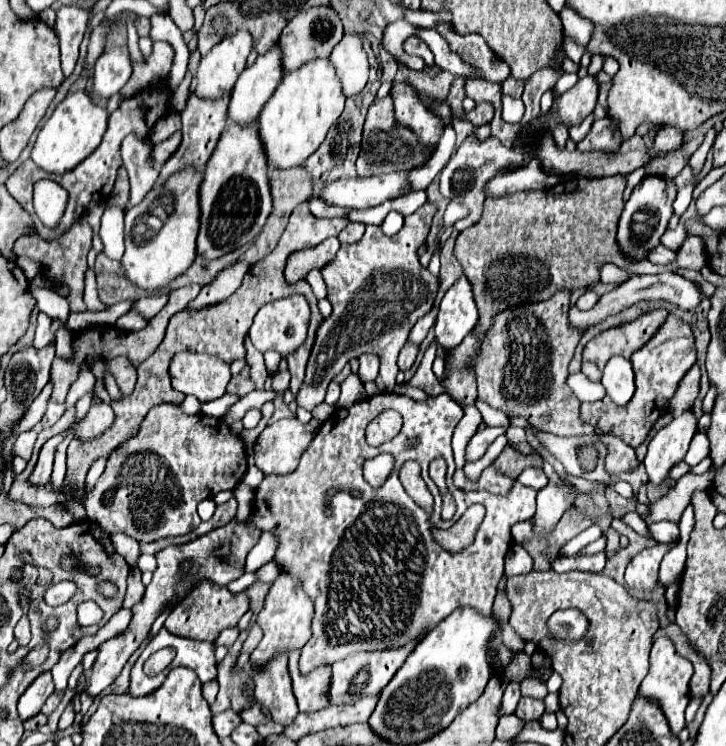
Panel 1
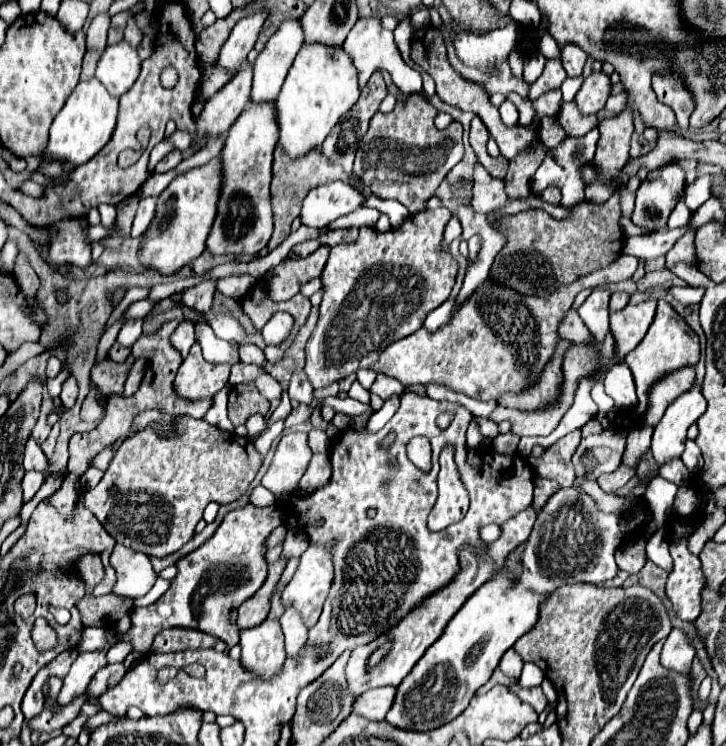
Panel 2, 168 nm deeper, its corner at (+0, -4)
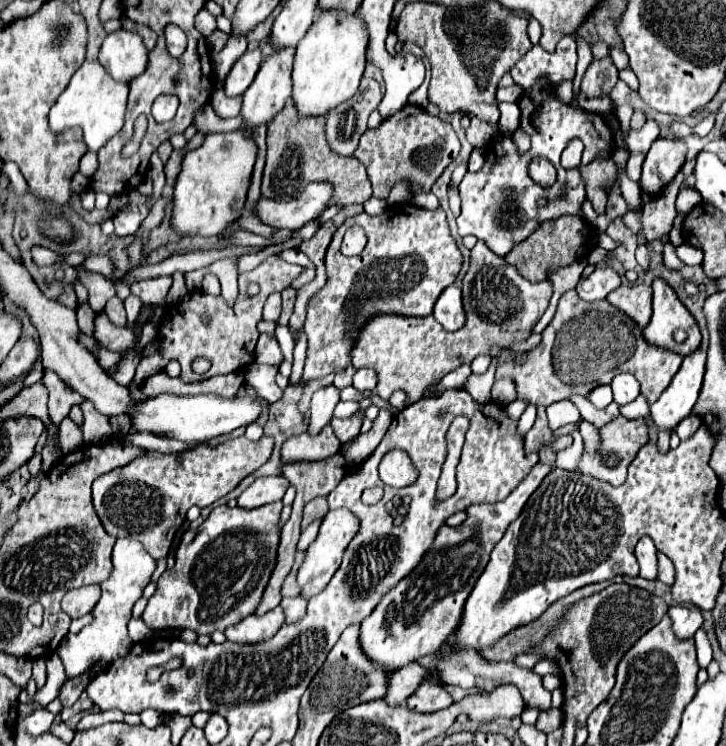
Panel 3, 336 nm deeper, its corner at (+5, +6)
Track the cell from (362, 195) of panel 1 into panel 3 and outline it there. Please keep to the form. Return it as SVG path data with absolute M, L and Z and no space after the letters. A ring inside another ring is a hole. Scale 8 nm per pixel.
M326 182L308 184L306 190L290 200L290 202L276 202L270 198L260 198L254 204L252 214L258 220L272 228L302 228L310 220L314 220L320 212L326 210L326 204L332 198L332 186Z

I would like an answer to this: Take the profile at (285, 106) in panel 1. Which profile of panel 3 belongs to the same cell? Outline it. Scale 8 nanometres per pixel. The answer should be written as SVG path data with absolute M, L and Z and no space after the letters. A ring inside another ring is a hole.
M340 8L322 10L316 22L308 28L306 36L296 46L294 60L294 92L292 100L300 116L320 116L330 108L350 100L358 90L362 72L366 68L368 28L358 12L348 14Z

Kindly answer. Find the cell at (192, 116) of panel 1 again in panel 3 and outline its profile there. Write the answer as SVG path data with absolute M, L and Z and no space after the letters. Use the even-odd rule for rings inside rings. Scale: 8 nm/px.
M254 50L254 52L244 52L236 64L230 70L230 76L226 78L224 90L226 96L240 96L248 90L248 86L254 82L254 76L258 72L262 64L262 52Z

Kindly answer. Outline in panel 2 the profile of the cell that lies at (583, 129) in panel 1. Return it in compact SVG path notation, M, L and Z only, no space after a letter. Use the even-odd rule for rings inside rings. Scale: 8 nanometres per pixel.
M567 102L561 106L561 116L557 122L565 128L567 136L581 136L597 126L597 116L583 116L573 102Z

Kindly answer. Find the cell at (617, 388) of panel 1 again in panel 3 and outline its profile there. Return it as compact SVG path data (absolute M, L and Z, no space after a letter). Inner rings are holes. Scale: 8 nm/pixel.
M620 372L612 380L612 390L614 390L614 402L622 406L622 404L632 402L640 394L640 384L638 384L638 380L632 374Z

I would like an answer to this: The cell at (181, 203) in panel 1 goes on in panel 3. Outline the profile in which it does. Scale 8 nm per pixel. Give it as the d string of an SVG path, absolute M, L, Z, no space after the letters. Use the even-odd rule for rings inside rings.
M240 130L226 134L208 134L204 144L184 158L182 172L174 186L174 216L172 226L180 234L218 236L244 212L246 194L258 146L254 138L244 136Z

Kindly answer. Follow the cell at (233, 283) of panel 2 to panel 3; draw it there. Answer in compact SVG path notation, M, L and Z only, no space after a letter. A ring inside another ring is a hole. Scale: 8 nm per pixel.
M292 239L285 243L266 247L257 253L242 255L238 258L238 274L253 270L266 258L268 258L268 256L278 254L285 249L298 248L301 243L302 240Z

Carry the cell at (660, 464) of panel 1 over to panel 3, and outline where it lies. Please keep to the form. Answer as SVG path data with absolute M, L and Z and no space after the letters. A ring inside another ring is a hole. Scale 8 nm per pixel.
M694 350L688 354L670 386L650 406L654 424L660 430L674 430L692 412L702 388L704 364L706 352Z

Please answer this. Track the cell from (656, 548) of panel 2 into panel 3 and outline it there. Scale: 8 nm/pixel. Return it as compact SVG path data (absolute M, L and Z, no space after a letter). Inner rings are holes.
M658 554L658 580L672 586L674 584L674 566L662 554Z

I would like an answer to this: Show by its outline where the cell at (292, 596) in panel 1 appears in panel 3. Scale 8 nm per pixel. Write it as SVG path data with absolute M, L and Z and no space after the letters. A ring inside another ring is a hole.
M330 510L324 516L324 522L322 522L320 532L318 532L318 538L310 544L308 554L306 554L306 560L304 560L302 568L298 570L298 584L302 586L302 596L312 598L314 594L322 592L322 588L330 582L330 578L338 570L338 566L342 564L344 550L348 548L348 544L356 536L358 526L360 526L358 524L358 518L350 510Z

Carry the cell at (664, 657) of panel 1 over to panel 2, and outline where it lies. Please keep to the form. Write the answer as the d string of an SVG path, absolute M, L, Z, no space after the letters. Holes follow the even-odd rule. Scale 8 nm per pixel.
M673 628L661 650L661 664L667 670L687 676L687 674L691 674L693 658L695 658L695 650L687 642L687 636L679 628Z

